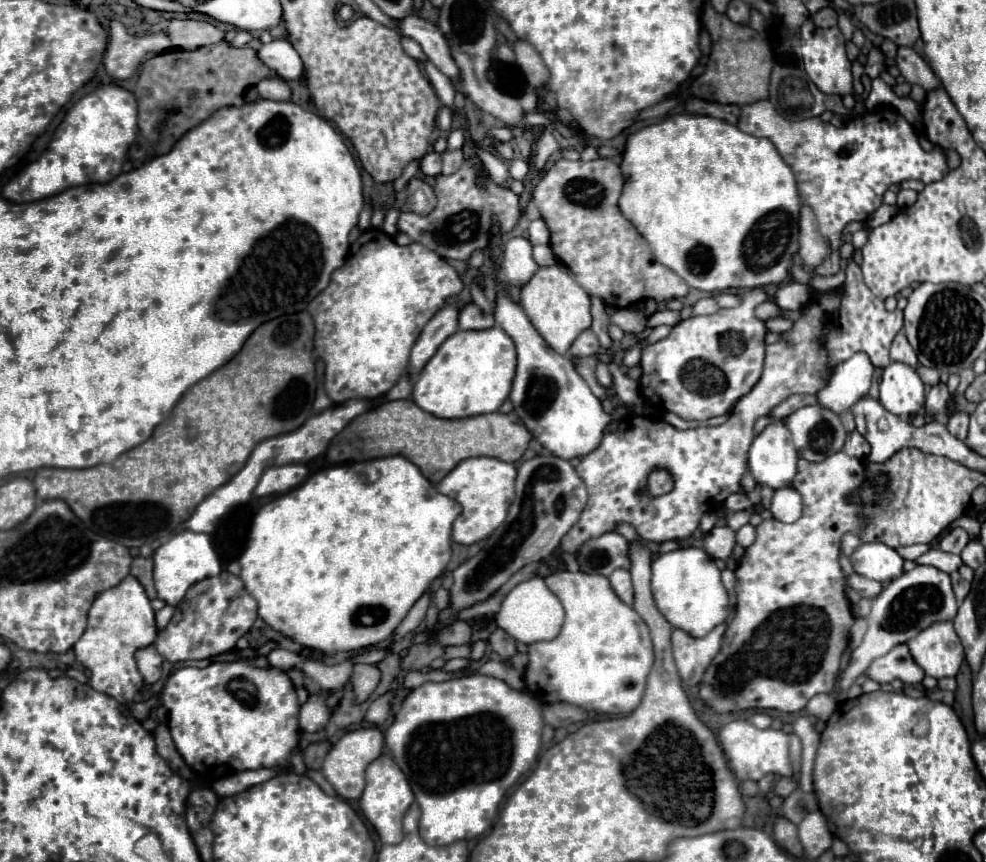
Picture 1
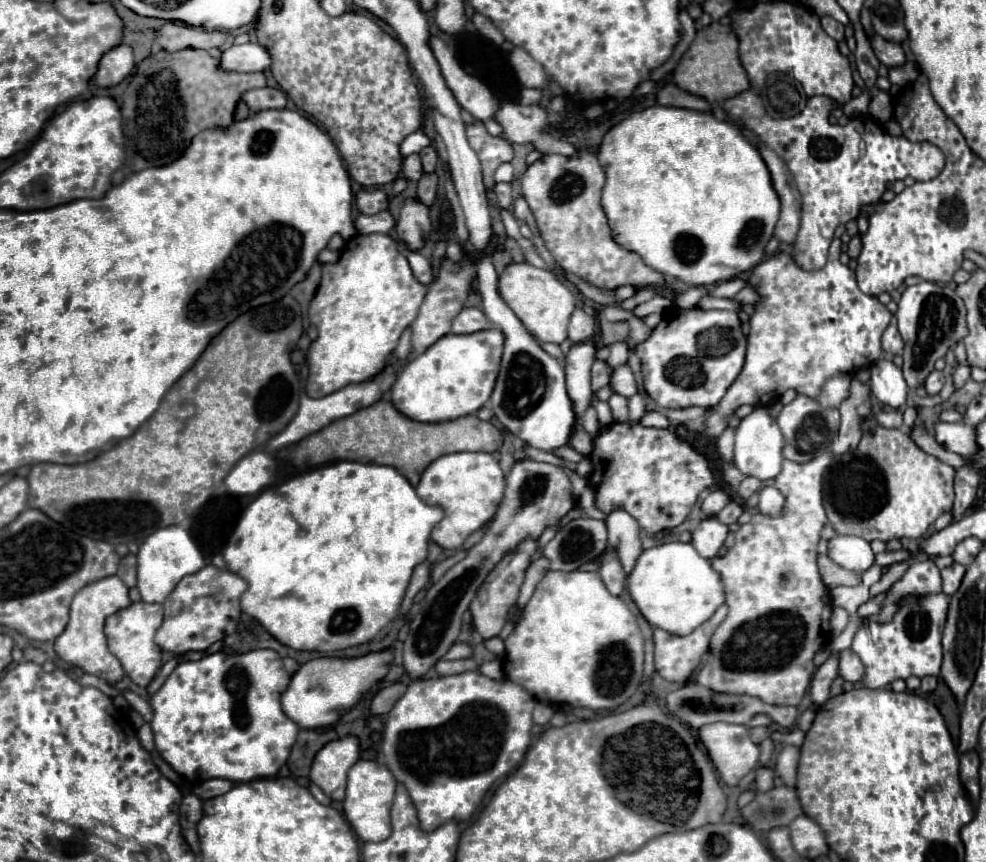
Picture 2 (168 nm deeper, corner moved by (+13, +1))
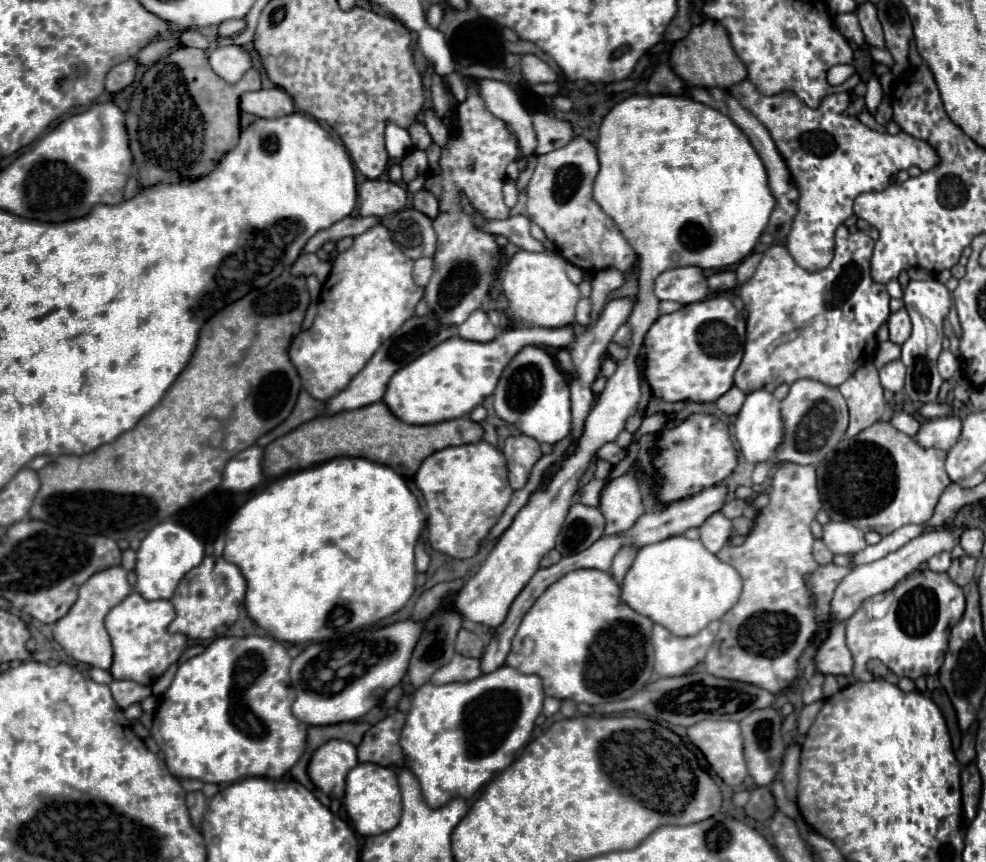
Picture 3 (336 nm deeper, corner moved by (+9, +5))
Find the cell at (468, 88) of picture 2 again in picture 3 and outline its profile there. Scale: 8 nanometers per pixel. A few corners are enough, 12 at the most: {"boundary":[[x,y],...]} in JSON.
{"boundary":[[490,78],[476,82],[486,108],[518,136],[524,154],[534,154],[530,114],[514,88]]}

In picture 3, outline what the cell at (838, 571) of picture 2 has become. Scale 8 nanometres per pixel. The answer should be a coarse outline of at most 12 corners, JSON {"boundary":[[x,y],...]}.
{"boundary":[[822,540],[814,542],[814,558],[820,566],[832,564],[834,554]]}

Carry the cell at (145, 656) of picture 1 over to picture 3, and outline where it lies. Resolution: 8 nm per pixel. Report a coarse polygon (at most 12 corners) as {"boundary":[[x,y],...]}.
{"boundary":[[132,592],[106,616],[116,680],[152,684],[186,648],[170,600]]}

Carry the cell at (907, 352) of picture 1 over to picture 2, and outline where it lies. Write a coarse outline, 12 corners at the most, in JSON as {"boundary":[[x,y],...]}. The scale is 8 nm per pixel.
{"boundary":[[892,322],[882,334],[882,350],[886,356],[902,354],[904,342]]}

